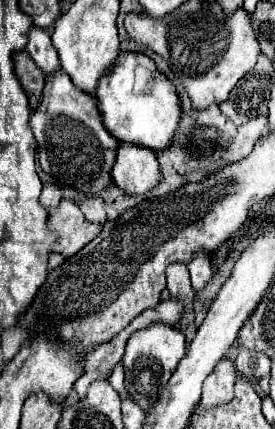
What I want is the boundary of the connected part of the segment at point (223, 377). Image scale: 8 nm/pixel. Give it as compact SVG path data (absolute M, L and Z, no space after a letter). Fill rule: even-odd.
M224 358L218 364L218 368L206 378L200 406L202 408L214 408L220 404L228 404L234 398L234 382L236 382L234 364Z

